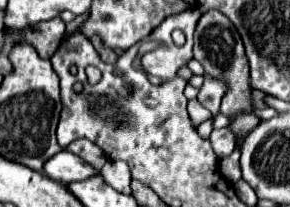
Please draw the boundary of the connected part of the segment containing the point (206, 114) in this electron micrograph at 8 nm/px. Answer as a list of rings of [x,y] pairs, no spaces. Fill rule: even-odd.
[[[192,99],[192,101],[188,101],[188,113],[190,113],[190,119],[192,119],[192,123],[198,127],[204,119],[210,119],[212,117],[212,113],[206,109],[206,107],[202,107],[196,99]]]

